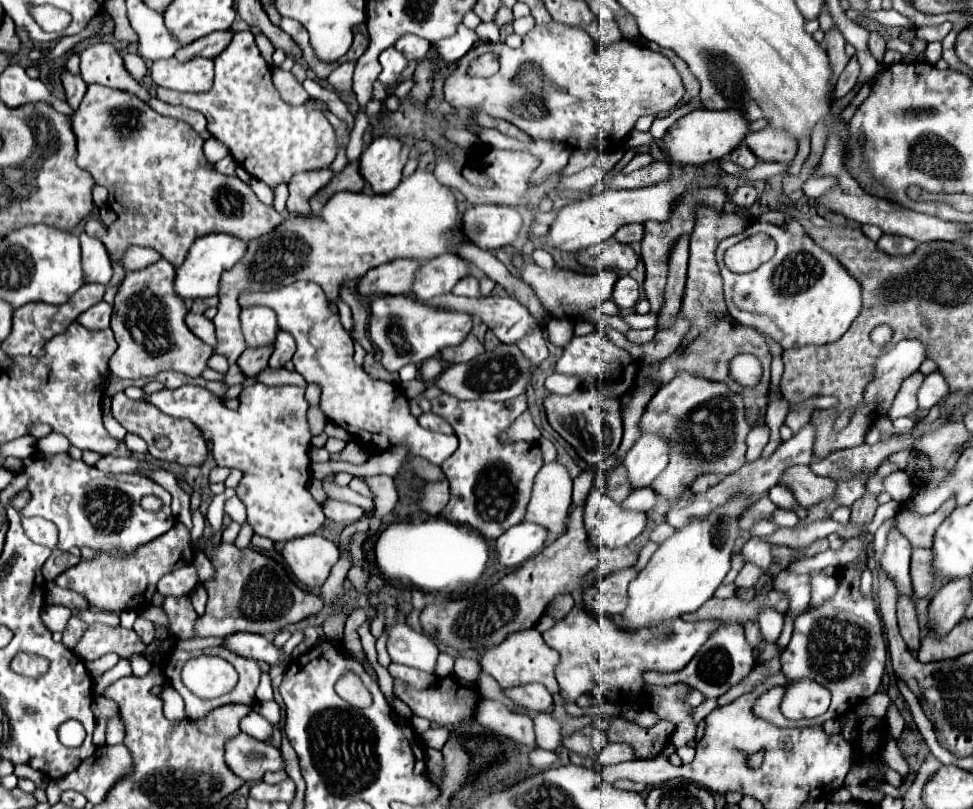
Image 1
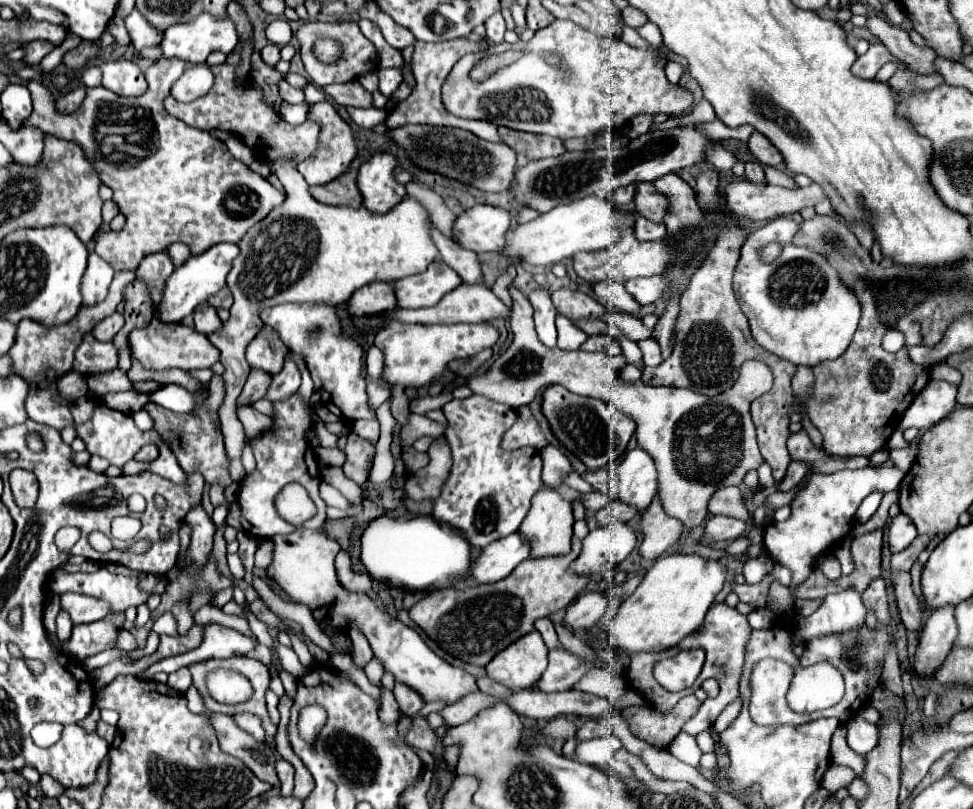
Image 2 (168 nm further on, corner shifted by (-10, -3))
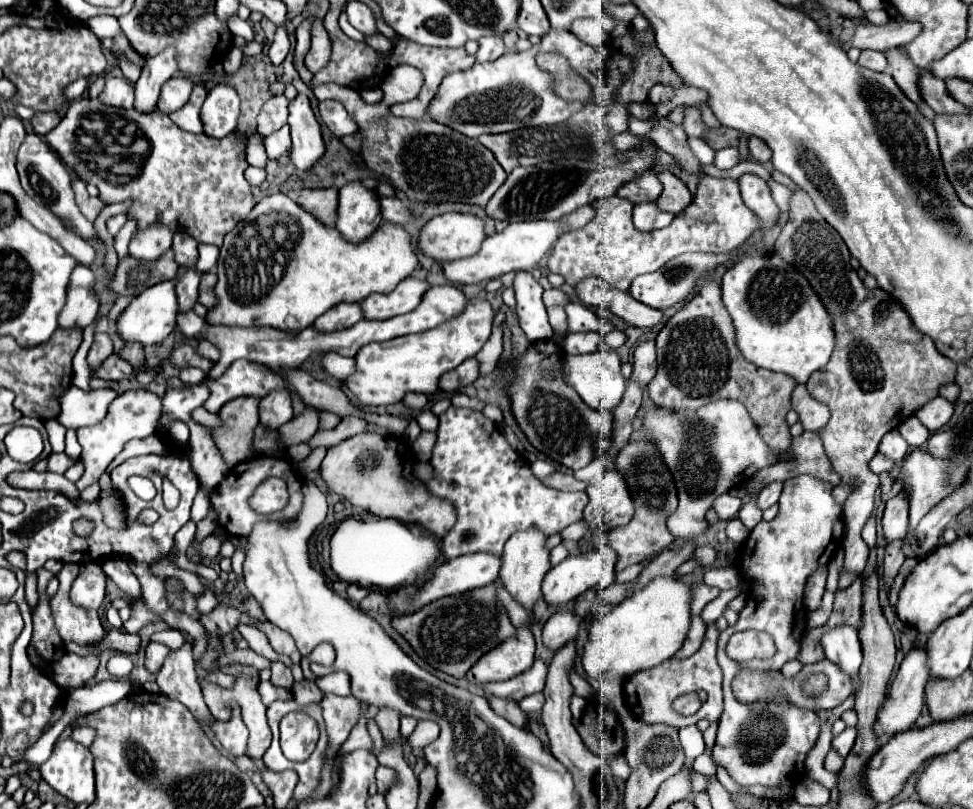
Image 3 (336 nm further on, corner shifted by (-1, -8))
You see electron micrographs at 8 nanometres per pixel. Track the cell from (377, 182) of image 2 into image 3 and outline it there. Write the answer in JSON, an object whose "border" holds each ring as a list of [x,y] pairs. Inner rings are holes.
{"border":[[[351,182],[339,190],[335,228],[347,242],[363,242],[381,226],[381,220],[379,200],[373,190],[367,190],[361,182]]]}

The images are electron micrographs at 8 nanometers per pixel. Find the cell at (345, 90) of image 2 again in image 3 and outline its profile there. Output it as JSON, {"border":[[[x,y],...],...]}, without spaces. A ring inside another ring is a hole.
{"border":[[[339,84],[315,86],[317,100],[339,100],[363,134],[361,156],[379,176],[385,176],[397,190],[413,202],[465,202],[485,206],[507,174],[495,156],[477,140],[471,140],[433,120],[397,118],[385,102],[367,104],[359,92]]]}

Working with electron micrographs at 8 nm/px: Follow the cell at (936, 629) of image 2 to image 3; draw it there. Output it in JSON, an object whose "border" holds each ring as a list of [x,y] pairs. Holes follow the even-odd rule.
{"border":[[[913,648],[905,656],[905,660],[901,662],[901,666],[897,670],[897,676],[895,676],[891,688],[889,688],[887,700],[881,706],[879,714],[877,714],[877,720],[873,724],[877,738],[887,740],[887,738],[893,738],[895,734],[901,734],[901,732],[911,730],[913,722],[917,720],[917,716],[921,714],[921,708],[923,708],[925,684],[927,684],[927,662],[925,662],[925,654],[923,654],[923,648]]]}

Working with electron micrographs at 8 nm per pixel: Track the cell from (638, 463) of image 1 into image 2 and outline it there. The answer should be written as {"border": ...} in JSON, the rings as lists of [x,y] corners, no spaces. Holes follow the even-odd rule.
{"border":[[[642,447],[626,453],[622,463],[616,467],[616,479],[618,499],[640,509],[646,509],[658,493],[656,463]]]}

